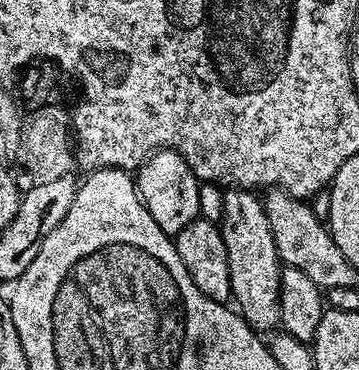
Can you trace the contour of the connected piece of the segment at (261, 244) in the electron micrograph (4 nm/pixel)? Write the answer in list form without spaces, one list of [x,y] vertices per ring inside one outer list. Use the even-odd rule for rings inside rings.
[[[230,187],[221,200],[219,227],[227,248],[231,267],[232,290],[230,295],[245,321],[256,332],[274,331],[279,325],[279,294],[283,267],[275,250],[275,240],[267,222],[264,203],[250,189]],[[257,196],[257,198],[256,198]]]

